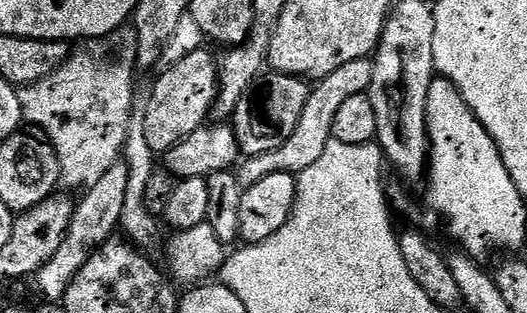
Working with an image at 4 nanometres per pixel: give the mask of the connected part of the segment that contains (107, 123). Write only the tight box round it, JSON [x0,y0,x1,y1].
[21,43,135,191]

